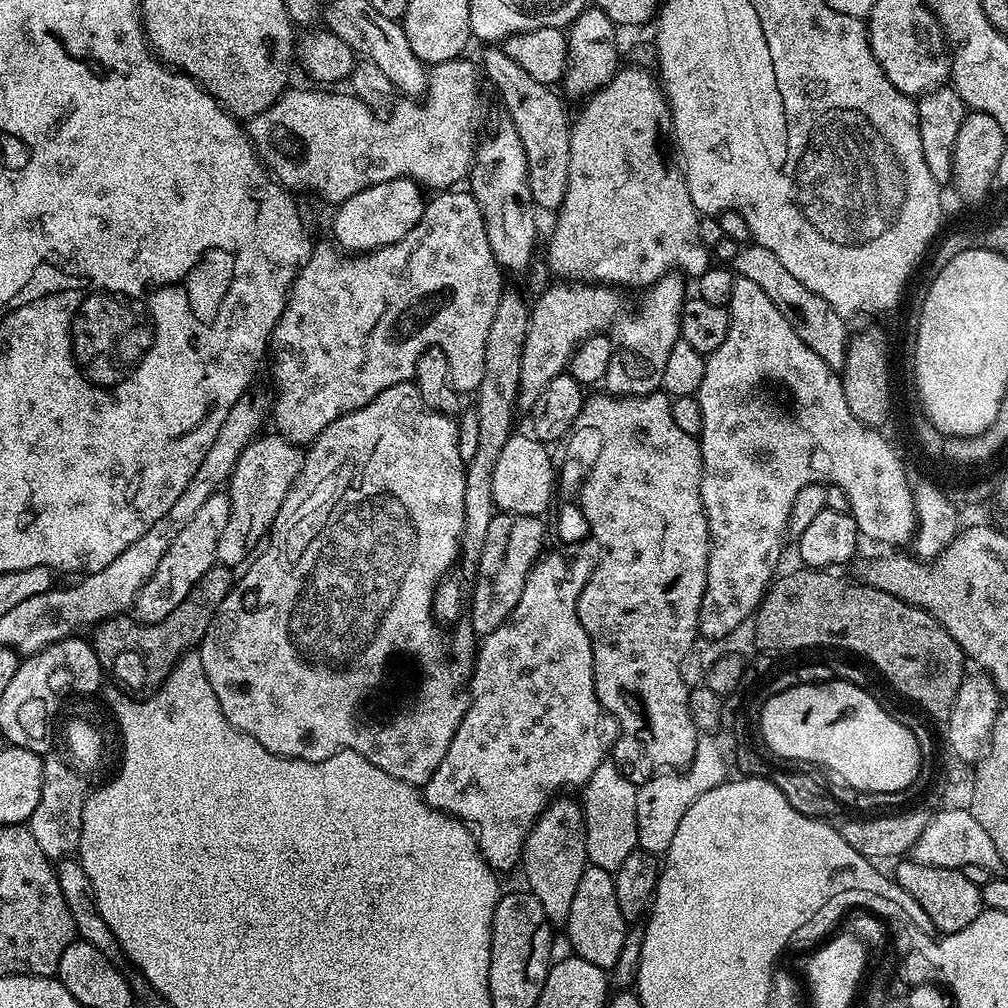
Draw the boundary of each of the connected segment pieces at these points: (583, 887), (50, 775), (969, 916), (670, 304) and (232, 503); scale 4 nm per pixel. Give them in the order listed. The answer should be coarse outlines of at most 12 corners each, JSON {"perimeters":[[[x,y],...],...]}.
{"perimeters":[[[585,868],[566,925],[571,951],[610,970],[628,929],[615,875]],[[63,755],[43,757],[30,819],[53,862],[80,847],[86,787]],[[901,859],[894,879],[937,933],[970,926],[984,908],[961,869]],[[685,277],[647,285],[611,329],[603,387],[645,396],[680,339]],[[260,434],[226,483],[217,561],[249,559],[304,465],[305,449]]]}

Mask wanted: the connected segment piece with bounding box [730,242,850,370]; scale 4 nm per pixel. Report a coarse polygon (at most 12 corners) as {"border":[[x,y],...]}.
{"border":[[761,244],[730,266],[766,296],[806,346],[843,367],[850,332],[824,298]]}

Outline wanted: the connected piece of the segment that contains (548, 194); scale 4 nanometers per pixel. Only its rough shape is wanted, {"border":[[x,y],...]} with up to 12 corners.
{"border":[[496,44],[480,56],[539,209],[569,184],[565,101]]}

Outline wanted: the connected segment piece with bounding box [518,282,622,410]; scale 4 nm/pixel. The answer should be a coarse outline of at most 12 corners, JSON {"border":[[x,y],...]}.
{"border":[[556,282],[528,313],[518,404],[621,315],[615,287]]}

